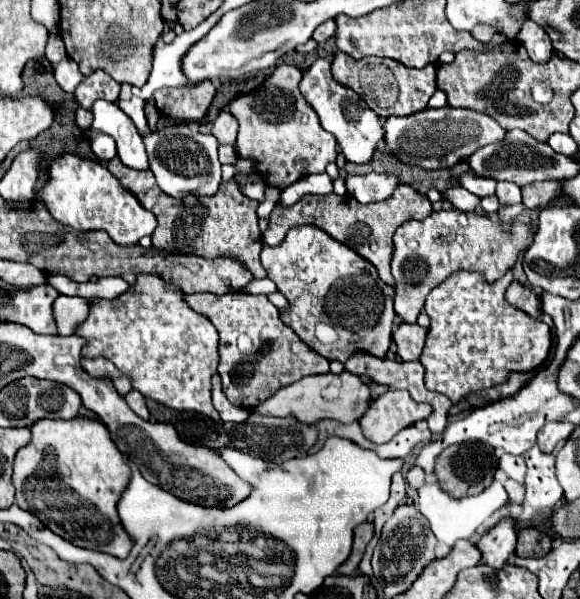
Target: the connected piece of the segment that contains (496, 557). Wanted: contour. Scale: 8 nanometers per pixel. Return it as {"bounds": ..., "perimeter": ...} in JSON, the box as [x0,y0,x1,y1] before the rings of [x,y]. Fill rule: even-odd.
{"bounds":[478,518,516,570],"perimeter":[[[514,518],[498,520],[498,524],[492,526],[478,542],[484,562],[496,570],[508,562],[508,558],[514,552],[514,546],[516,546],[516,520]]]}

